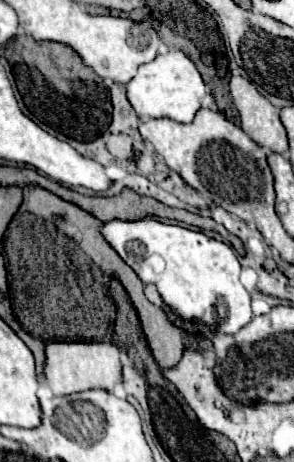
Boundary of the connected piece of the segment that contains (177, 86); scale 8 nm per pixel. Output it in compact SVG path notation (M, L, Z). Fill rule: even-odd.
M170 49L168 53L160 53L154 61L140 65L138 75L126 85L128 101L140 119L160 119L168 117L178 123L190 123L194 113L202 107L202 99L206 95L206 85L196 69L196 65L178 49Z

